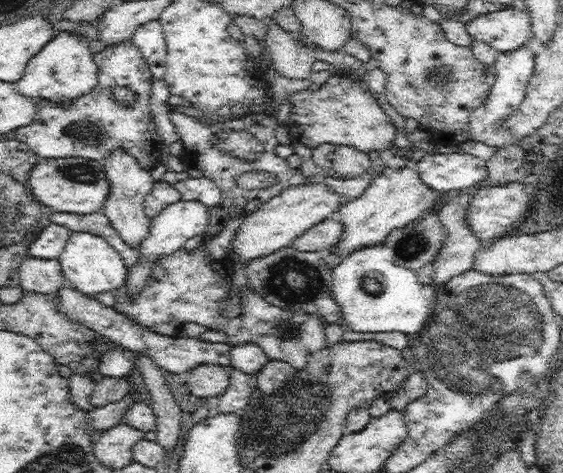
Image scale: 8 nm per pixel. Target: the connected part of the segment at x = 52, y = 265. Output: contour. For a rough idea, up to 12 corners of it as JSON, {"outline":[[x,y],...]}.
{"outline":[[28,257],[27,293],[54,294],[66,279],[59,259]]}

